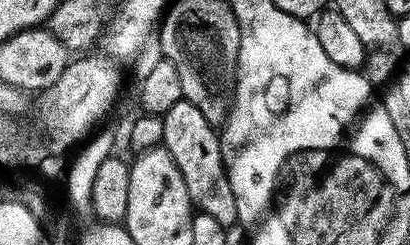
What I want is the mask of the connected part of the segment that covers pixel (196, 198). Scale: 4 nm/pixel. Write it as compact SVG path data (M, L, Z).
M182 99L168 108L162 116L164 119L162 144L166 151L170 151L170 159L174 159L178 171L182 171L182 180L192 200L193 210L197 213L205 213L221 227L233 224L230 191L226 189L226 183L223 182L219 171L219 163L215 159L205 110Z

